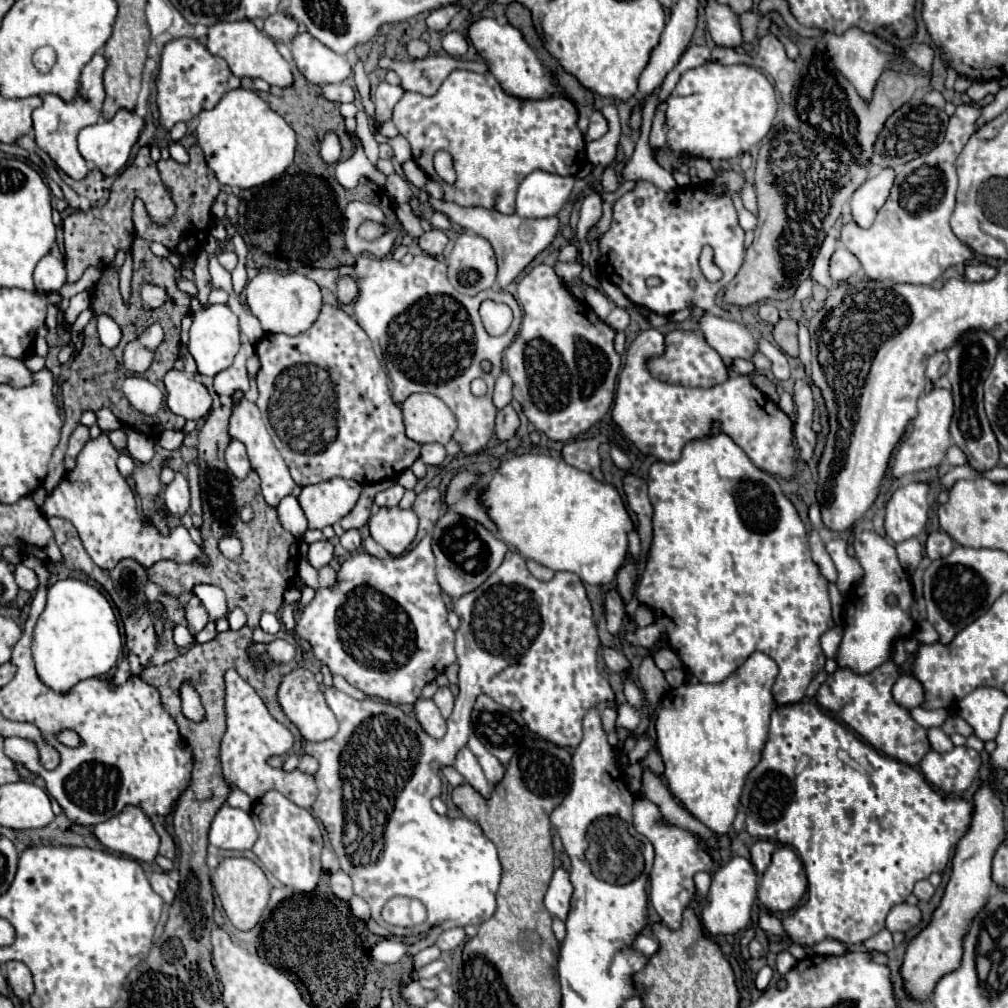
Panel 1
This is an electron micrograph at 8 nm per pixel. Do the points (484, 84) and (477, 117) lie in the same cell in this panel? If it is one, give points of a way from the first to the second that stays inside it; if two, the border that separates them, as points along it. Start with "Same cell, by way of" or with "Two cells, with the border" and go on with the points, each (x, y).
Same cell, by way of (487, 102)

